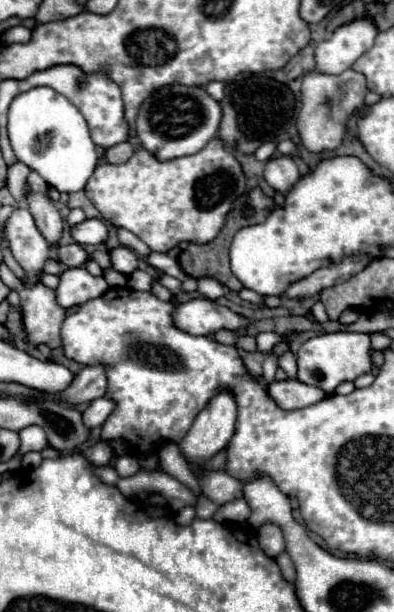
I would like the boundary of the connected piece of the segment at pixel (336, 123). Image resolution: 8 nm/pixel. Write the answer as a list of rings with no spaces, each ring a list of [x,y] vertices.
[[[348,69],[340,75],[324,75],[318,71],[310,71],[304,75],[302,81],[302,91],[300,91],[300,101],[302,101],[302,109],[296,121],[296,129],[300,135],[300,141],[304,145],[304,149],[312,151],[312,153],[328,153],[334,151],[342,139],[344,139],[344,131],[346,131],[346,123],[350,119],[350,115],[364,107],[364,95],[366,95],[366,79],[364,75]]]

